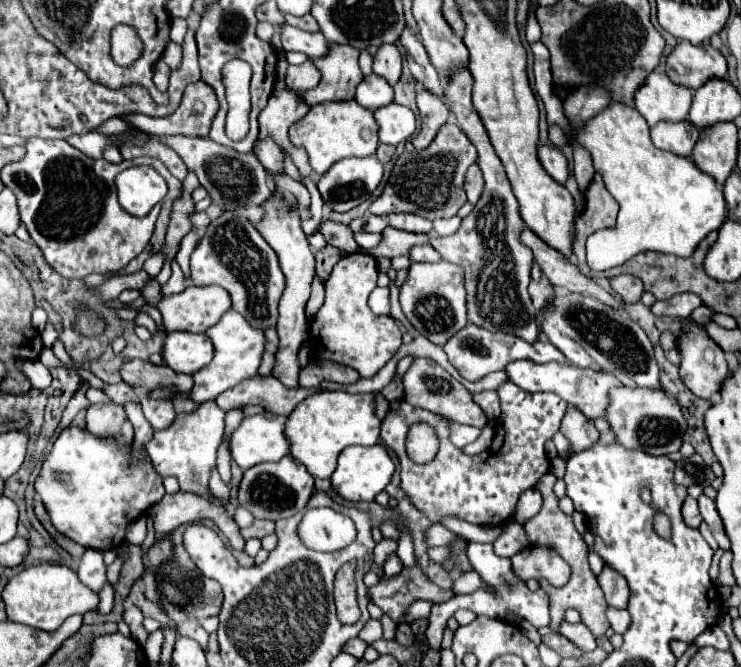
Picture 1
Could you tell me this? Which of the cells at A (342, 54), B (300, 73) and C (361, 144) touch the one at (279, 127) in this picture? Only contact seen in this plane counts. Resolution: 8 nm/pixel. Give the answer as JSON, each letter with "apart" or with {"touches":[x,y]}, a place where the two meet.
{"A":{"touches":[302,100]},"B":{"touches":[292,89]},"C":{"touches":[300,146]}}

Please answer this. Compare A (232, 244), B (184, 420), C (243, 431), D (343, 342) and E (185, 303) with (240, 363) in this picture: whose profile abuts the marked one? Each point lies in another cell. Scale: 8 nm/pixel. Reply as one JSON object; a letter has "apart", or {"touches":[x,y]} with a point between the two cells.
{"A":{"touches":[246,320]},"B":{"touches":[207,401]},"C":"apart","D":"apart","E":{"touches":[218,321]}}

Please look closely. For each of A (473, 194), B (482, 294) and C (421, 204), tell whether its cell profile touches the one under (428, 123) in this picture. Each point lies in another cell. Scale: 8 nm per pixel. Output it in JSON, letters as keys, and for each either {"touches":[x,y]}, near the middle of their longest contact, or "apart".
{"A":"apart","B":{"touches":[448,107]},"C":{"touches":[433,139]}}

